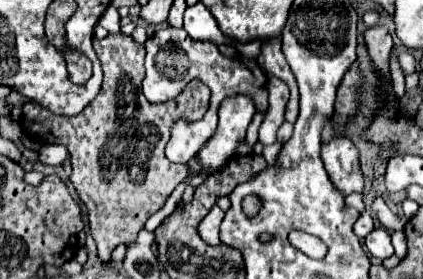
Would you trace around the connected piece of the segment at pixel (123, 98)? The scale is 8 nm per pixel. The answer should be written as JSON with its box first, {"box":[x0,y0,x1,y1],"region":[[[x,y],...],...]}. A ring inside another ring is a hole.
{"box":[21,33,209,263],"region":[[[109,33],[103,39],[95,39],[95,51],[103,65],[105,79],[93,103],[75,117],[61,117],[35,101],[25,101],[21,107],[21,125],[31,139],[39,143],[61,143],[69,149],[73,165],[71,183],[89,211],[89,227],[97,243],[99,259],[107,263],[111,251],[121,243],[133,241],[145,221],[165,205],[171,191],[187,177],[187,165],[175,165],[165,159],[165,145],[177,119],[201,119],[205,115],[209,89],[201,81],[191,81],[183,93],[171,101],[169,119],[169,103],[153,105],[141,93],[141,81],[145,77],[143,45],[137,45],[129,35]],[[123,107],[125,115],[121,113]],[[119,121],[125,121],[123,141],[109,141],[119,131]],[[33,123],[39,123],[41,129],[31,129]]]}

